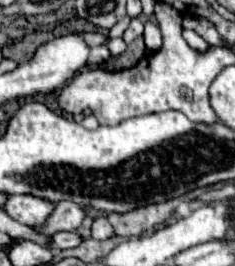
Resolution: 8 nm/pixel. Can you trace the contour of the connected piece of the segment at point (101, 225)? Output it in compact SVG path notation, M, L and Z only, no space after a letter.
M95 218L91 232L93 232L91 236L93 236L95 240L107 240L107 238L111 238L111 236L115 234L115 232L113 232L113 226L109 224L107 218Z

